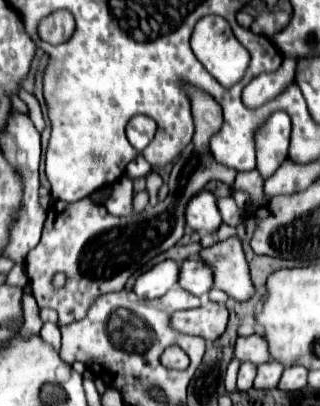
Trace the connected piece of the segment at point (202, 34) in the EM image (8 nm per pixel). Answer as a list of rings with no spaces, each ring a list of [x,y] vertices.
[[[206,16],[202,18],[192,34],[192,50],[196,54],[196,58],[200,60],[206,70],[222,84],[222,86],[232,86],[236,84],[236,80],[240,80],[240,76],[244,76],[250,62],[250,54],[248,50],[236,40],[236,36],[232,34],[228,22],[220,16]]]

